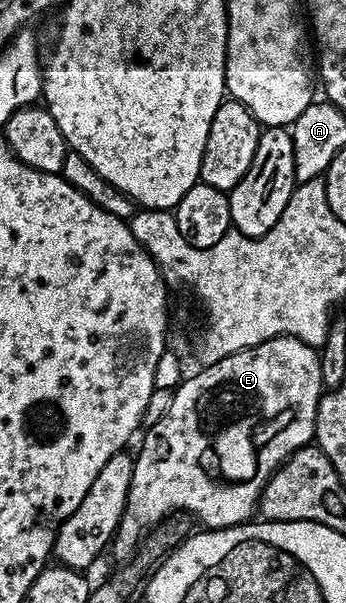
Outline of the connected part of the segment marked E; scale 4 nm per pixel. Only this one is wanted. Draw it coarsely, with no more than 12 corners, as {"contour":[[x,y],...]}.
{"contour":[[276,334],[146,427],[110,553],[256,513],[315,437],[320,351]]}

